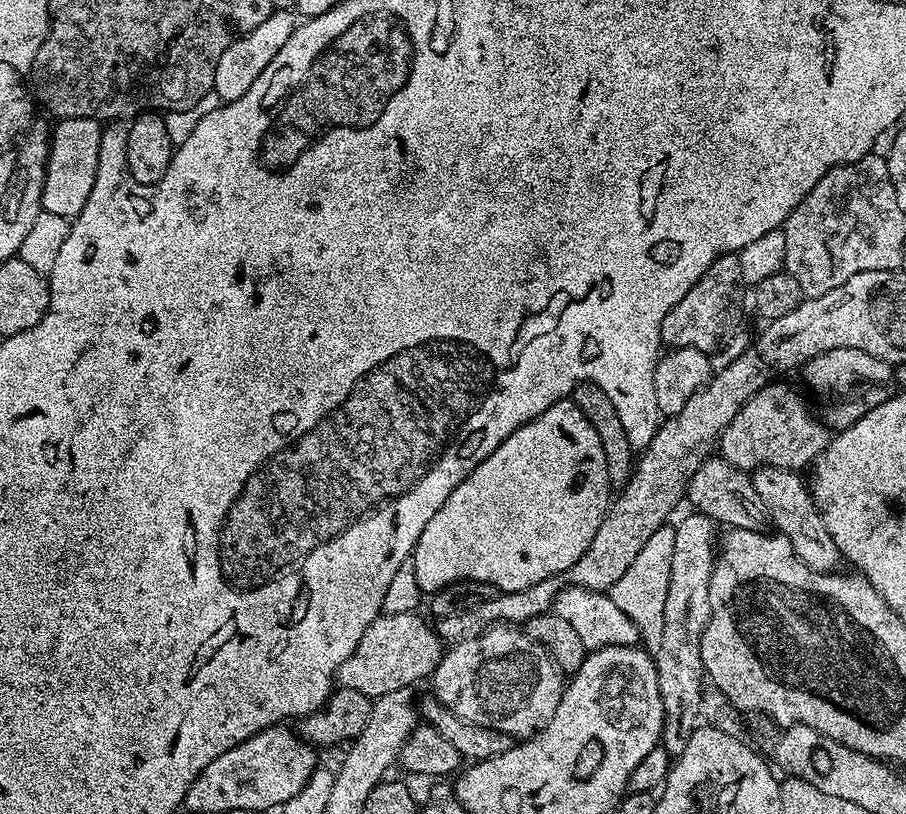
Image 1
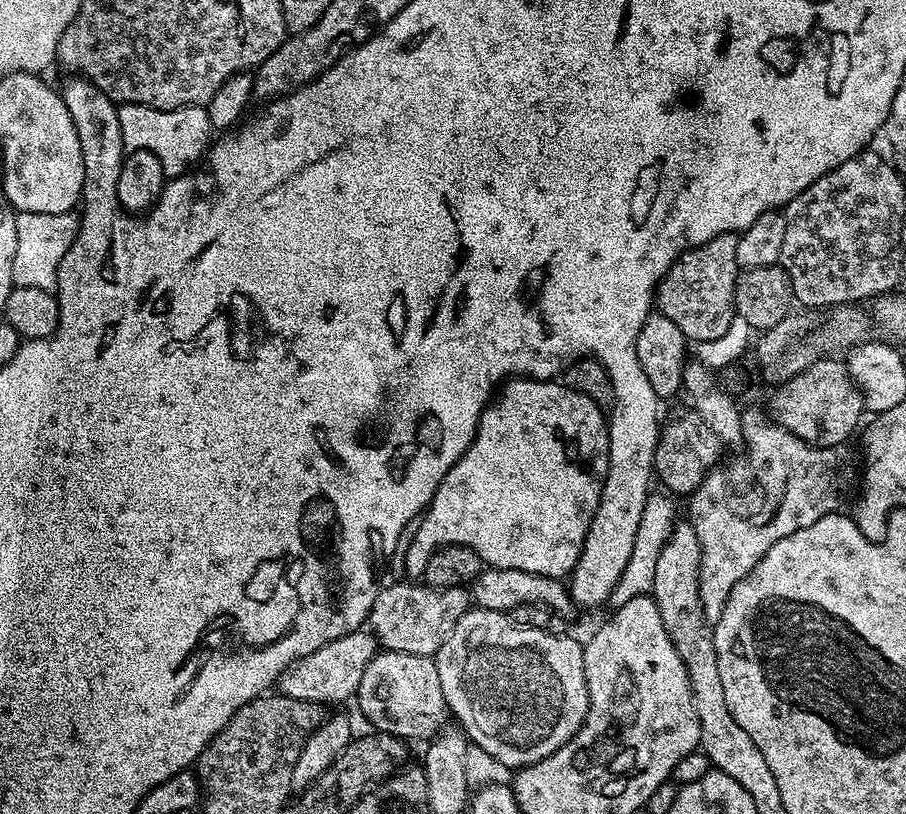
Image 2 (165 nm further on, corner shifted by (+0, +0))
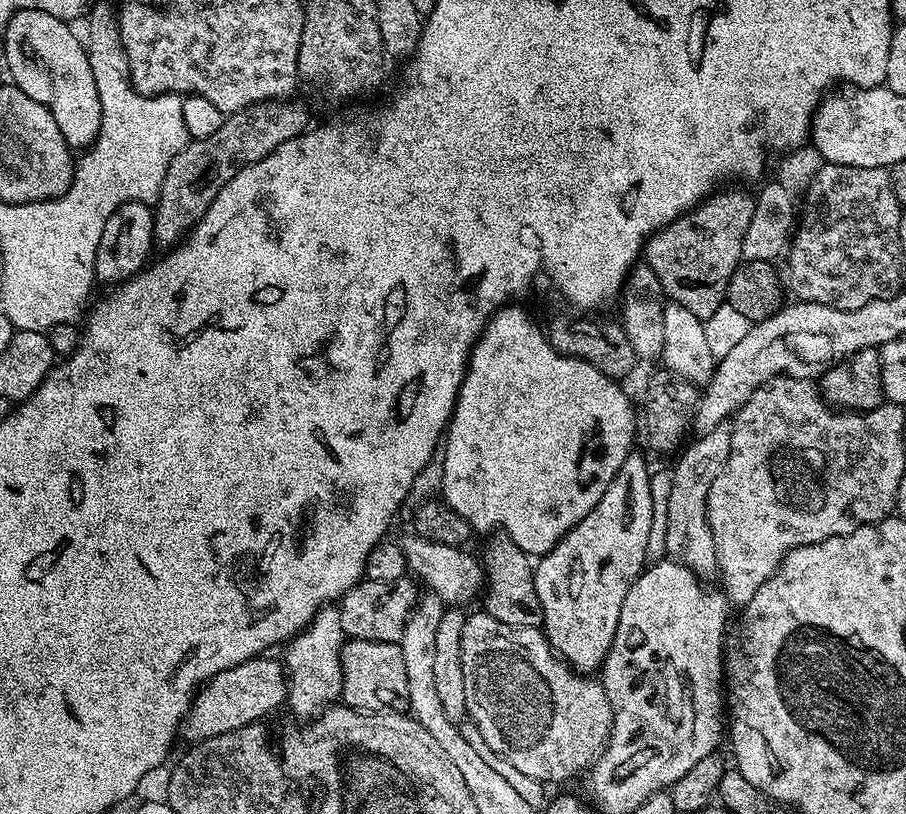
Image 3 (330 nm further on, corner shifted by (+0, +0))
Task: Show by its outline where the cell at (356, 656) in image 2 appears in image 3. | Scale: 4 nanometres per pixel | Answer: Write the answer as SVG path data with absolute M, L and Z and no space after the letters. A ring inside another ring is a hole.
M261 654L254 660L247 660L230 670L222 670L214 679L209 680L197 691L196 699L192 701L192 708L182 721L182 736L188 742L199 742L214 738L216 735L227 734L263 721L263 716L268 716L279 704L283 705L286 700L286 669L279 659L271 660L271 655Z

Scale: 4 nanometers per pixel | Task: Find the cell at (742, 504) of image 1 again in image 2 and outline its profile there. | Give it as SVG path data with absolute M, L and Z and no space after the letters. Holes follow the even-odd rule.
M687 410L681 416L676 416L672 421L665 423L660 429L660 440L656 444L655 475L665 484L669 493L687 497L696 491L698 485L708 477L709 472L721 463L720 451L722 445L718 434L702 422L700 415L695 410Z

